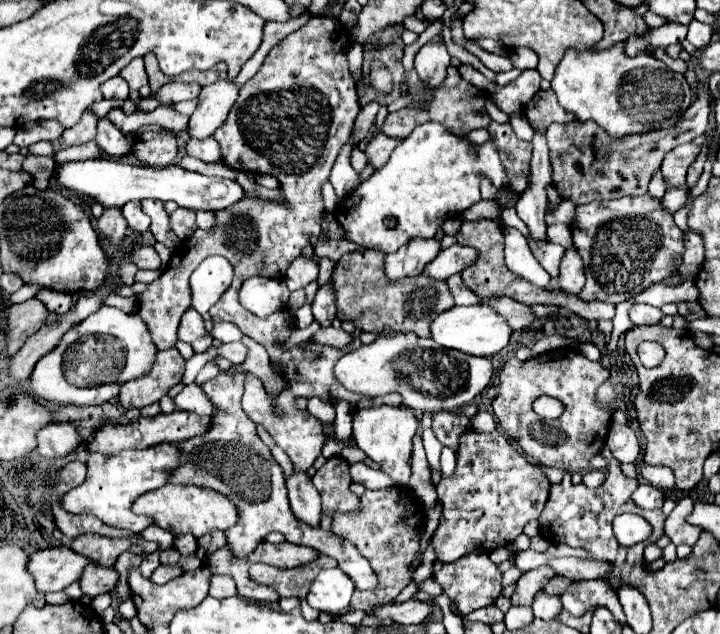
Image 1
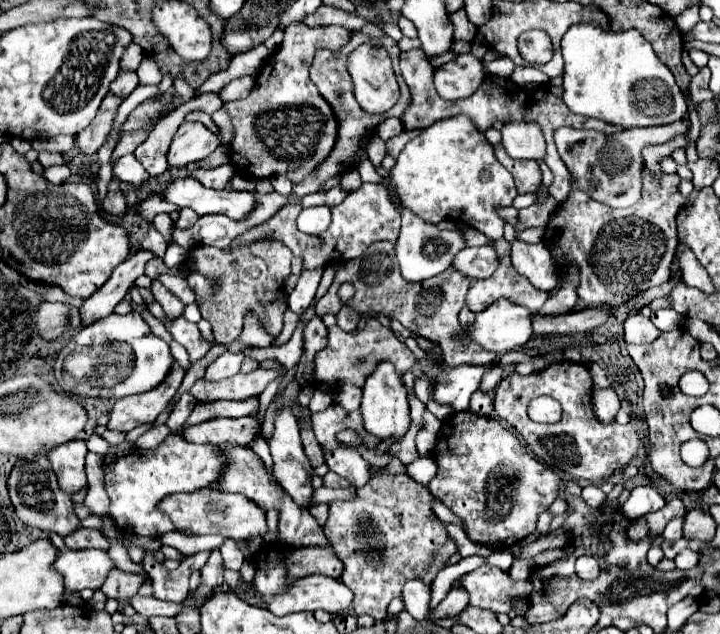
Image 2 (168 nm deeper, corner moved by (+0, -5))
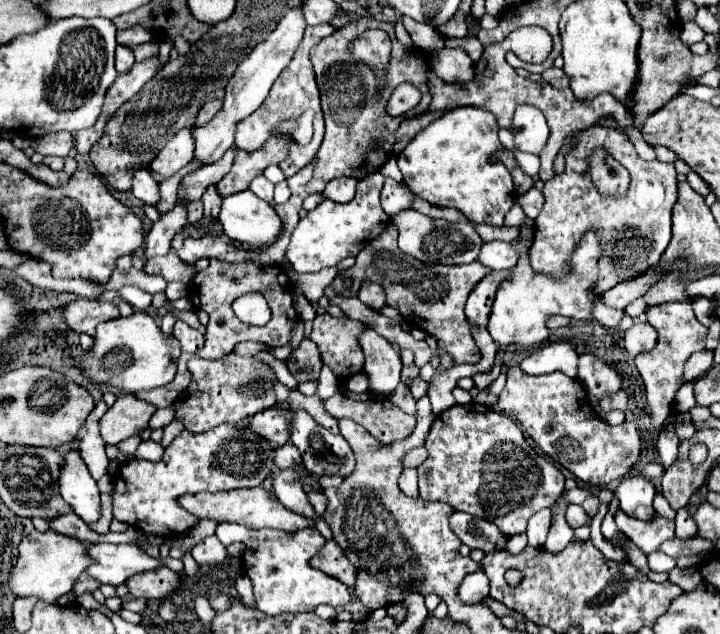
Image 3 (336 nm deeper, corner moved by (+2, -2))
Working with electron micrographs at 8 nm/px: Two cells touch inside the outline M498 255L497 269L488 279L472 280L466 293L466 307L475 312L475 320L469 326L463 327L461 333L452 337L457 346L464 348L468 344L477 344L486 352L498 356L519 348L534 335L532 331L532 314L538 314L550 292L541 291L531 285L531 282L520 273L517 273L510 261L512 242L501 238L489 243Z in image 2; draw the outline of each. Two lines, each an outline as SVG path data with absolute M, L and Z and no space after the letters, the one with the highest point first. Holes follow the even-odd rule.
M501 238L499 240L493 240L489 243L498 255L497 269L491 274L488 279L472 280L471 285L466 293L466 307L469 307L473 312L484 311L486 307L497 302L499 299L504 298L512 301L517 306L524 306L526 309L530 309L532 314L538 314L545 302L549 299L550 292L541 291L531 285L531 282L526 277L523 277L520 273L517 273L510 261L510 253L512 251L512 242Z
M501 298L497 302L486 307L484 311L474 314L475 320L469 326L463 327L461 333L452 337L452 341L457 346L464 348L468 344L477 344L486 352L491 352L498 356L519 348L524 349L524 345L534 335L532 331L532 311L524 306L517 306L508 299Z

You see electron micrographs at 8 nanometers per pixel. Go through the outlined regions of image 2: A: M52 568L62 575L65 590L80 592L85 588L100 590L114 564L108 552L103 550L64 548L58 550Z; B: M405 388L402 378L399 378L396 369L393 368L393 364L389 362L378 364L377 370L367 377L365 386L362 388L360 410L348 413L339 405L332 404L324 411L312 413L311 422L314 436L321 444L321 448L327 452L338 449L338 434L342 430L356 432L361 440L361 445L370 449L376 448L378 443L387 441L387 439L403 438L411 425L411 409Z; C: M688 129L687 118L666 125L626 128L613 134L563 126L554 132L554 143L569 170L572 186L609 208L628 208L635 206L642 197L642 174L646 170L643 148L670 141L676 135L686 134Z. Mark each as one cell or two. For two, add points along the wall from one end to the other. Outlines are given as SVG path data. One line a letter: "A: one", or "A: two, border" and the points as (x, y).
A: one
B: two, border (360, 410), (363, 428), (379, 442)
C: one

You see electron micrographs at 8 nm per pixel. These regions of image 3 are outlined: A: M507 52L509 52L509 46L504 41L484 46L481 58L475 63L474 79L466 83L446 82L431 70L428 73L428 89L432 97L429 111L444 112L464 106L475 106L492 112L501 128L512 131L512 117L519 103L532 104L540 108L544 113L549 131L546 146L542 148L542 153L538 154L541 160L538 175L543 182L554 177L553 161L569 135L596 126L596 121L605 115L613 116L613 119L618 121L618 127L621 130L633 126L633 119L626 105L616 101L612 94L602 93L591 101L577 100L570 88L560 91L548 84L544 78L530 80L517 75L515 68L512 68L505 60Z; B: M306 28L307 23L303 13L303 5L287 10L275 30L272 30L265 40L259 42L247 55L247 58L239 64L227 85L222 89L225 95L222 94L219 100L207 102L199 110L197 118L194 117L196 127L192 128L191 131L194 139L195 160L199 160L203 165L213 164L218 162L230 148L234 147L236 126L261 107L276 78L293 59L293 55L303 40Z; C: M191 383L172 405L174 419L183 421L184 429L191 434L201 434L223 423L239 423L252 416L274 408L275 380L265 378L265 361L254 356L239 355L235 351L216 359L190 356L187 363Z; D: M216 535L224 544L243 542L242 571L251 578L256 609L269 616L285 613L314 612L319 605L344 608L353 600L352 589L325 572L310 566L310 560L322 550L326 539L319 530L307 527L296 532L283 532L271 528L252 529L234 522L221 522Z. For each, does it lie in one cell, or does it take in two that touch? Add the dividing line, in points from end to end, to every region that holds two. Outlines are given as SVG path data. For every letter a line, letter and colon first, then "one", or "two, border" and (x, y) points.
A: one
B: two, border (222, 96), (223, 102), (221, 107), (209, 120), (196, 126)
C: one
D: one

